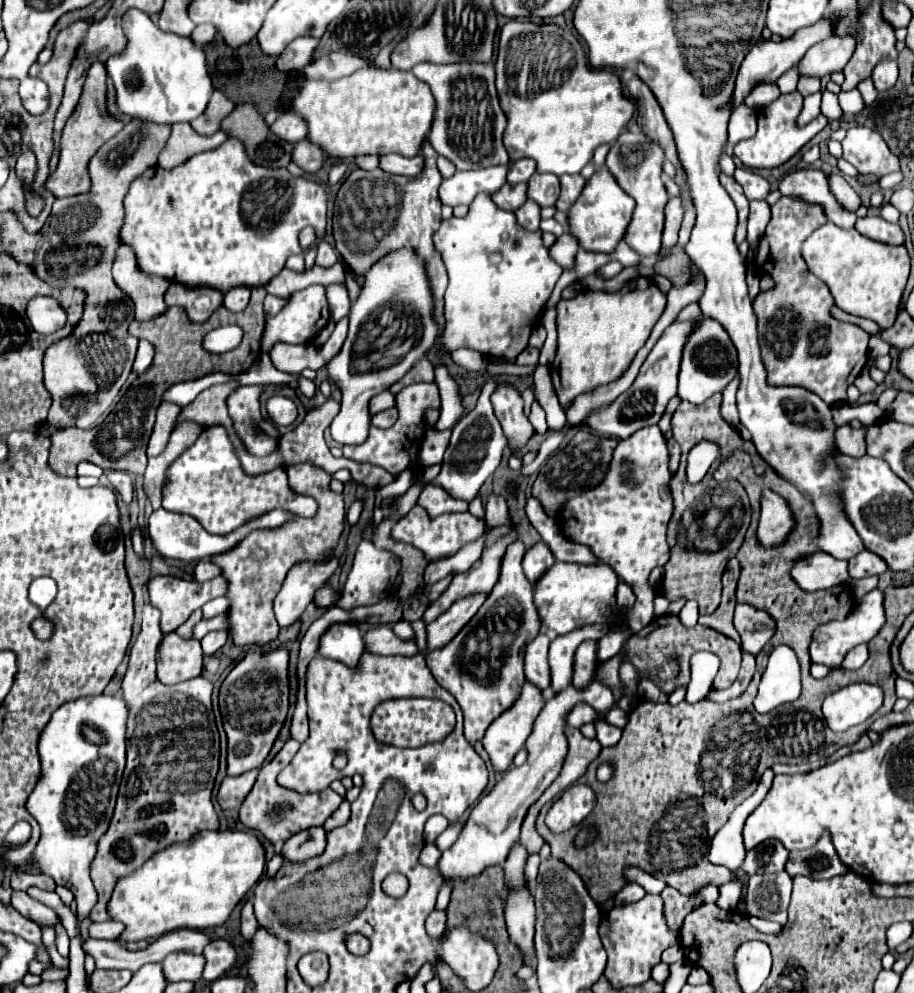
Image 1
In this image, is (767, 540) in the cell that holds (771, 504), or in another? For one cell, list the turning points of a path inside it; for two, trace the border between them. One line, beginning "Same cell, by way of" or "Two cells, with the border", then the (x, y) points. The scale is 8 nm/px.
Same cell, by way of (767, 522)

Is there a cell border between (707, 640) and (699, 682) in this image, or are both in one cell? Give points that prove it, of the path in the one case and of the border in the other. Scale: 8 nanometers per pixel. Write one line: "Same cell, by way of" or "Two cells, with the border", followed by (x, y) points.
Two cells, with the border (691, 657), (694, 653), (700, 651), (709, 651), (715, 653), (720, 658), (721, 665), (718, 674), (715, 676), (713, 682), (713, 690)

